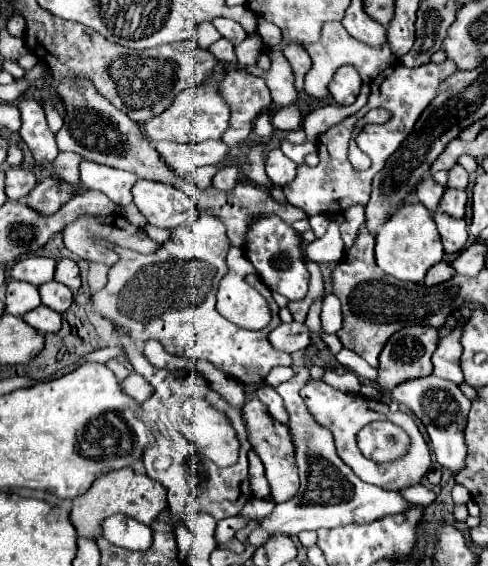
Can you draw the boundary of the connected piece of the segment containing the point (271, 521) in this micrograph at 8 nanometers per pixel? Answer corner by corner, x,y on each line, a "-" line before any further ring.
306,367
300,373
296,373
296,377
292,381
286,381
276,387
276,393
284,399
288,413
292,413
290,435
292,435
292,441
296,447
296,463
300,469
300,487
298,487
298,493
290,501
276,505
274,511
268,517
264,517
254,531
250,531
248,543
252,547
264,545
264,541
268,541
276,533
296,537
300,531
306,531
306,529
316,531
322,527
368,523
368,521
376,521
388,513
400,513
406,507
412,507
396,491
386,491
382,487
362,483
352,473
352,469
348,469
344,465
344,461
340,461
340,457
336,457
332,435
328,433
328,429
320,427
312,419
312,415
308,413
308,409
304,405
304,399
298,393
306,385
308,379
310,379
310,373

